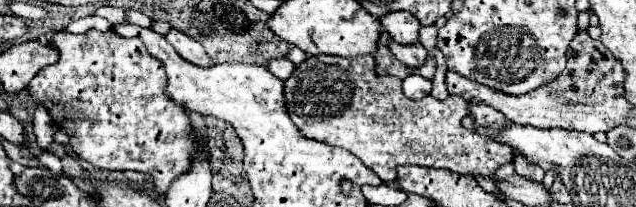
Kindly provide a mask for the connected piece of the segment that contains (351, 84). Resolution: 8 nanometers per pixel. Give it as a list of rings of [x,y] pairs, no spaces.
[[[319,54],[319,56],[307,56],[305,62],[301,62],[299,66],[295,66],[295,72],[283,82],[285,84],[285,106],[287,106],[287,112],[293,120],[293,124],[299,128],[301,136],[303,138],[309,138],[309,140],[319,140],[319,142],[325,142],[329,146],[337,146],[337,148],[345,148],[349,150],[351,154],[355,154],[367,168],[371,168],[385,184],[391,184],[395,182],[397,178],[397,166],[401,164],[417,164],[417,166],[427,166],[427,168],[447,168],[451,172],[461,172],[465,176],[473,176],[473,174],[483,174],[483,176],[491,176],[491,172],[501,166],[501,164],[507,164],[507,162],[513,162],[513,154],[509,150],[509,146],[501,146],[499,142],[487,142],[483,140],[481,136],[477,136],[475,132],[469,132],[469,130],[461,130],[461,122],[459,122],[459,116],[465,116],[469,112],[469,104],[463,100],[463,98],[453,98],[449,96],[445,102],[441,100],[435,100],[433,96],[425,96],[421,100],[409,100],[403,90],[401,90],[401,78],[397,76],[389,76],[389,74],[383,74],[379,76],[375,72],[375,60],[371,54],[363,54],[363,56],[355,56],[355,58],[341,58],[341,56],[325,56],[325,54]]]

